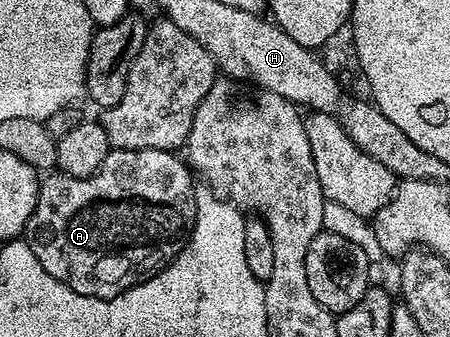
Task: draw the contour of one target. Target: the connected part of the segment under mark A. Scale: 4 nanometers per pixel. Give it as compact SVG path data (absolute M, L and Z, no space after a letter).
M117 148L107 155L105 162L101 162L99 169L91 176L85 178L73 178L62 174L51 174L48 180L44 179L39 186L39 197L35 203L33 214L29 218L25 229L26 243L37 254L37 262L45 266L53 278L57 278L63 283L65 288L71 289L76 296L92 296L108 300L125 290L129 290L133 285L139 284L143 280L148 280L151 276L156 276L160 270L167 264L172 264L175 256L187 245L187 240L191 237L191 232L195 229L195 190L196 181L191 181L193 172L182 159L178 160L175 152L166 152L156 148L146 148L145 150L125 150Z

